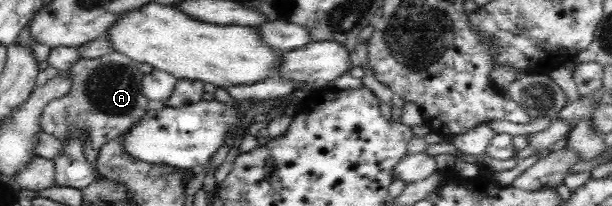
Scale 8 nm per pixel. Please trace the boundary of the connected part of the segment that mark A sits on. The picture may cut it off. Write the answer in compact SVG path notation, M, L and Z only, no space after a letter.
M115 51L107 53L107 55L101 55L97 59L81 58L71 69L66 70L65 74L69 74L68 79L71 82L71 89L54 101L51 101L42 111L41 117L41 129L49 135L55 137L67 137L69 135L69 129L85 129L88 132L88 139L84 141L84 154L94 167L94 175L101 179L101 171L96 163L96 157L101 149L102 145L105 145L108 141L113 141L113 138L120 136L124 131L127 131L133 124L138 122L149 107L149 101L145 98L142 92L142 79L143 73L139 71L136 63L131 62L129 57L117 53Z

